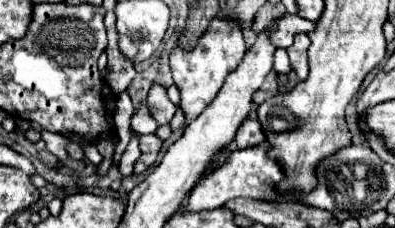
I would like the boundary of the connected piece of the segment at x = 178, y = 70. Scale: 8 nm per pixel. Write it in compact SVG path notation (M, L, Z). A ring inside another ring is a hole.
M215 16L209 22L209 28L201 34L199 42L185 50L179 44L175 44L169 52L169 66L173 72L175 86L181 92L181 108L187 116L187 124L197 118L205 106L217 96L221 84L225 78L239 66L239 62L245 56L245 40L243 40L243 30L237 20L229 20L223 16Z

